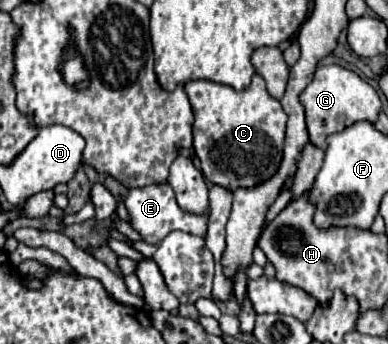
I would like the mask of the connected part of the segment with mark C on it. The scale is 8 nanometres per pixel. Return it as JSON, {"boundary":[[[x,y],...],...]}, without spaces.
{"boundary":[[[253,75],[251,85],[235,91],[215,81],[187,81],[185,93],[193,107],[193,149],[201,161],[203,177],[231,191],[251,189],[269,181],[281,161],[285,145],[287,113],[281,103],[267,93],[261,75]]]}

